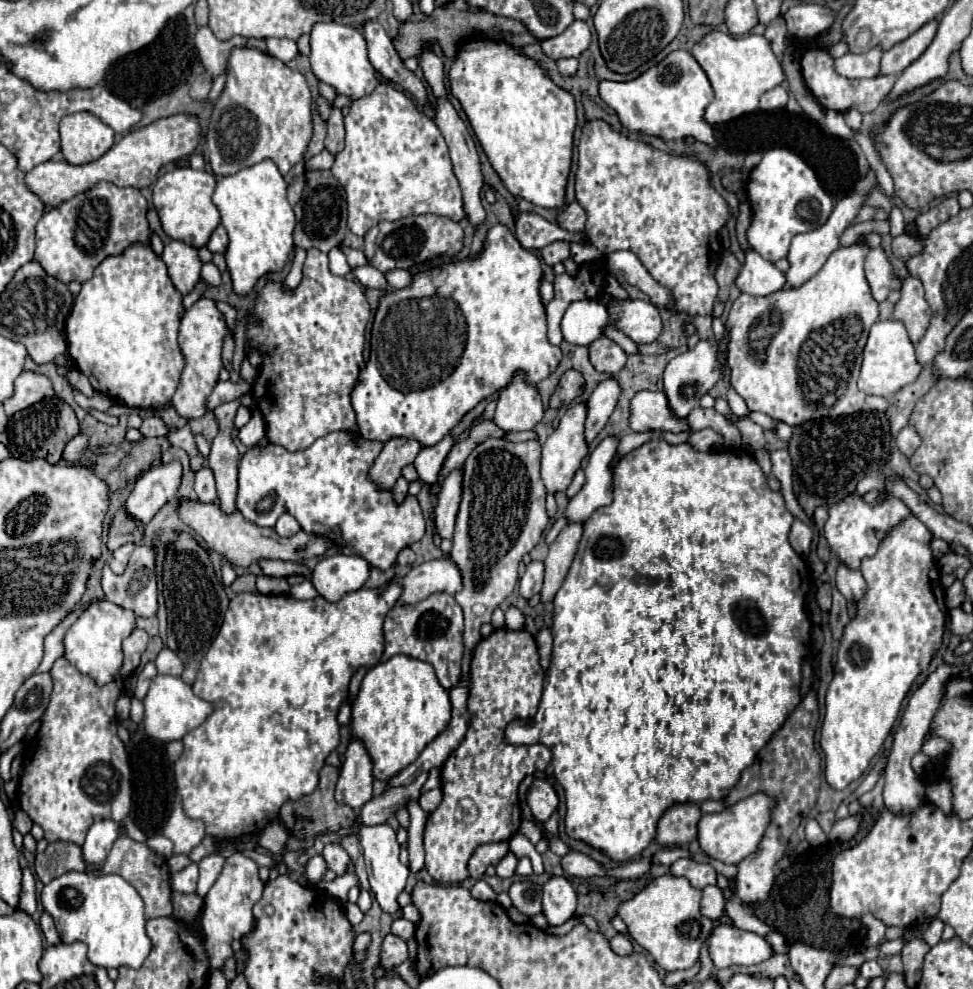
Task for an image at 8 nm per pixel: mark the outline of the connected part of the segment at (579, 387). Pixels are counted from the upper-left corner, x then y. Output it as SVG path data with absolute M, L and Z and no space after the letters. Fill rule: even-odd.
M567 370L557 384L549 406L551 408L569 406L577 396L581 396L581 392L583 392L583 376L577 370Z

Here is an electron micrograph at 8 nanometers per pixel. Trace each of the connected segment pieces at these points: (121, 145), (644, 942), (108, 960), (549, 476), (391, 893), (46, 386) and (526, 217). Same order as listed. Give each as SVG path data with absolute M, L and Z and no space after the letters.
M175 114L175 116L159 118L151 122L149 126L143 126L139 130L125 134L121 142L117 142L109 152L105 152L95 162L83 164L83 166L71 166L67 162L49 160L35 166L27 174L27 182L29 182L29 188L35 194L39 194L39 198L49 206L59 206L61 202L73 198L75 194L87 192L91 186L99 184L101 180L111 182L115 186L131 186L131 188L143 190L157 180L157 172L161 166L195 152L199 138L201 138L201 124L197 116Z
M665 874L651 880L641 892L633 898L619 904L619 916L627 924L631 938L643 946L653 960L667 972L691 968L699 950L713 926L713 922L699 914L701 892L689 884L687 878Z
M67 872L55 880L51 880L41 892L43 908L53 916L57 932L63 942L85 942L89 946L89 960L103 968L141 968L145 958L151 952L151 940L145 932L145 916L143 916L143 900L137 890L123 880L119 874L103 874L97 878L87 876L85 872Z
M577 402L569 406L569 410L563 414L559 426L553 430L553 434L543 442L543 458L541 458L541 478L547 486L547 492L565 492L567 486L573 480L573 474L579 470L581 460L589 454L589 444L583 438L583 426L587 420L587 402Z
M383 822L379 826L359 826L357 836L359 836L359 844L361 844L363 854L365 854L365 866L367 866L371 890L373 890L377 902L381 904L381 908L385 912L393 914L393 912L399 910L397 896L405 888L407 876L409 876L409 868L399 862L399 850L401 850L401 846L397 842L397 832L387 822Z
M21 372L15 380L15 394L3 402L5 414L13 416L19 410L25 410L27 406L53 396L53 386L47 376L35 374L35 372Z
M523 212L519 214L519 218L515 220L515 228L517 228L517 238L521 242L523 248L543 248L555 240L573 240L579 244L587 244L583 240L583 234L571 234L563 228L559 228L557 224L531 214L531 212Z

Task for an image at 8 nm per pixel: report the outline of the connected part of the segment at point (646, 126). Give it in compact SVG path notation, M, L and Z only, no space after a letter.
M675 50L667 54L665 60L661 60L657 66L651 66L635 80L601 80L599 96L617 112L621 126L629 132L659 136L663 140L681 140L693 136L695 140L705 142L709 148L717 148L713 128L703 120L703 110L713 100L713 90L707 74L687 50Z

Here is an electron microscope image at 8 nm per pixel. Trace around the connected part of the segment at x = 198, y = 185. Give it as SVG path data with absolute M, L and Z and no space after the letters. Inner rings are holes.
M191 166L175 168L173 172L163 174L153 186L153 204L161 218L163 230L173 240L183 240L195 248L207 244L213 230L219 226L219 212L211 202L215 190L215 176L207 170L195 170Z

